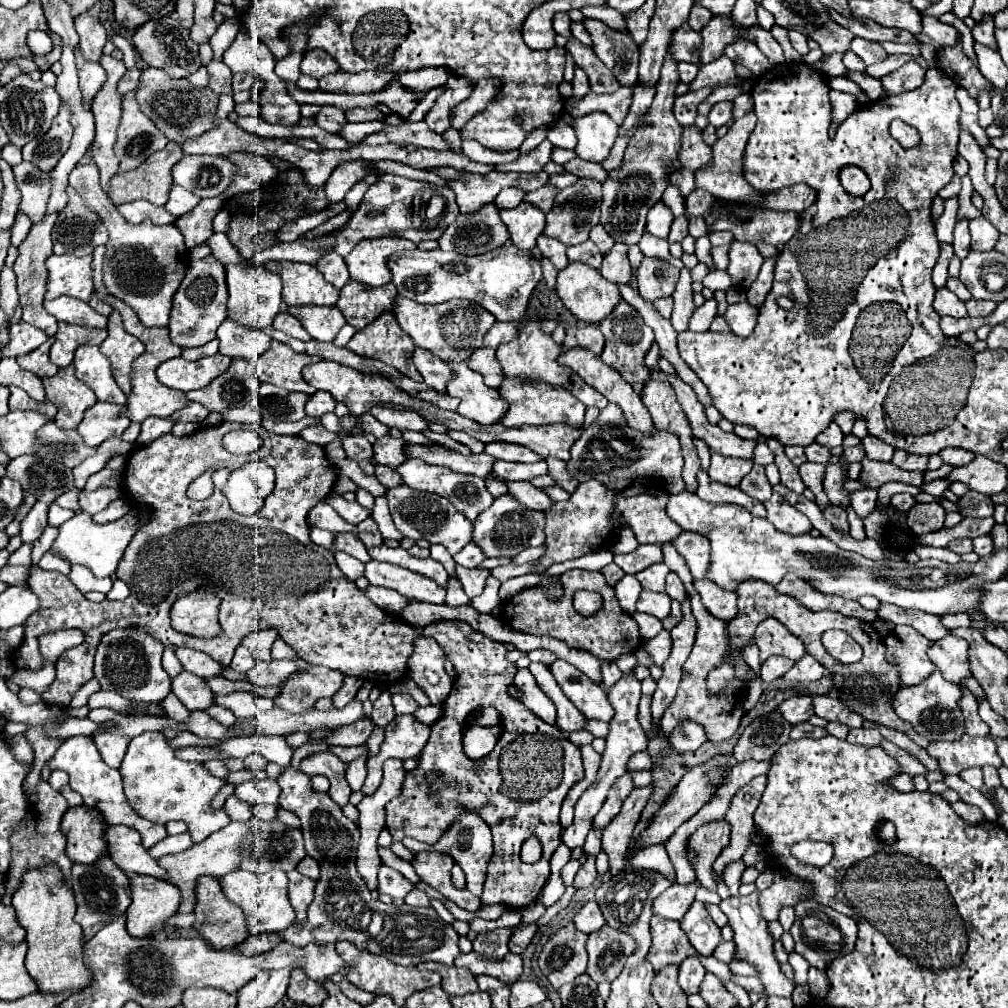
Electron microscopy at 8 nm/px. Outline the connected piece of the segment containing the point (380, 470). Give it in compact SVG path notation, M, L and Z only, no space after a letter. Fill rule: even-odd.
M374 465L376 467L376 477L378 477L378 481L386 487L386 489L392 489L392 487L398 487L398 485L402 485L402 477L396 473L396 471L392 471L390 467L386 467L386 465Z

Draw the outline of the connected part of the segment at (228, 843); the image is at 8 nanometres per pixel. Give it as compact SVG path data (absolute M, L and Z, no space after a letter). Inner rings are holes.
M232 821L230 825L226 825L224 829L220 829L218 833L212 833L208 839L204 839L202 843L192 845L190 849L182 851L182 853L174 853L174 855L164 855L158 859L158 865L162 869L168 871L170 875L170 883L174 883L180 889L182 895L182 907L178 909L178 913L192 913L194 911L194 887L196 887L196 879L200 875L216 875L222 877L230 871L234 871L240 863L240 855L238 855L238 847L242 843L242 839L246 837L246 823L238 823Z

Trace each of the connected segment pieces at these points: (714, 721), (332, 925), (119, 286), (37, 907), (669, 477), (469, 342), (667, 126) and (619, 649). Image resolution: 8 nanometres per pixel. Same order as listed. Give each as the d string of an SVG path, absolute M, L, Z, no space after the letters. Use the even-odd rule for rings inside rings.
M664 543L662 545L662 551L664 551L664 563L668 565L670 571L676 571L686 587L686 591L690 591L690 601L692 601L692 613L698 621L698 633L696 633L696 641L694 641L694 649L690 653L690 657L686 659L684 667L682 667L682 681L678 685L678 693L674 697L674 701L670 703L670 707L664 711L662 719L660 719L660 727L662 727L662 733L668 735L680 719L694 719L698 721L700 725L706 727L706 733L708 733L708 739L710 741L724 741L724 739L730 739L736 731L738 731L738 725L740 725L740 719L744 715L744 697L746 697L746 691L748 691L748 685L758 677L750 667L748 663L742 659L742 657L730 657L730 633L726 631L726 623L714 619L700 603L700 597L698 593L694 591L694 585L692 585L692 577L690 577L690 571L686 567L686 561L682 559L682 555L678 555L678 551L670 545L670 543ZM722 663L732 663L734 667L734 681L730 681L730 687L726 691L726 695L710 695L708 687L706 687L706 677L708 673L722 665Z
M286 767L278 777L280 785L280 807L296 813L302 821L302 833L306 841L306 853L318 859L322 873L316 885L314 901L308 907L306 921L292 925L286 931L278 931L284 943L294 947L306 947L308 943L338 943L350 941L358 949L374 955L388 957L400 965L418 965L422 961L438 961L452 965L460 955L458 933L442 921L432 907L408 907L408 905L386 905L372 899L362 877L356 871L356 849L360 831L338 807L328 793L312 789L310 777L294 767Z
M78 163L70 173L70 187L82 197L88 209L98 213L110 233L110 241L106 243L108 251L104 255L104 285L108 293L130 305L138 313L142 325L166 327L172 297L186 273L186 245L180 229L176 225L158 227L150 219L140 225L122 219L100 187L100 173L94 163Z
M38 867L26 871L26 875L22 875L20 887L12 895L12 905L16 909L18 923L28 933L26 969L32 979L36 979L38 991L60 993L86 989L88 985L92 985L92 973L82 961L82 929L74 921L77 908L74 893L66 883L62 883L62 871L58 871L58 867Z
M610 403L606 409L600 411L598 419L582 431L580 439L570 449L570 461L566 463L566 469L580 483L588 479L598 479L614 491L624 491L632 485L650 483L672 495L686 489L682 481L682 465L684 459L676 435L658 429L654 433L634 431L626 425L620 407Z
M396 297L394 317L404 333L408 333L416 347L438 355L438 359L446 363L462 363L468 361L470 355L482 347L482 339L486 331L494 325L494 317L476 303L452 299L440 305L422 305L404 297ZM446 323L446 325L444 325Z
M666 53L664 67L662 67L662 77L656 85L656 97L654 103L650 105L646 113L646 125L636 131L632 137L622 165L610 173L610 177L604 181L604 195L602 195L602 217L600 223L604 225L606 233L616 241L616 243L626 243L626 245L636 245L642 235L644 235L644 225L646 225L646 213L654 203L660 201L666 181L668 179L668 165L678 159L678 147L680 147L680 137L682 137L682 125L676 121L672 107L676 99L676 85L680 83L678 77L678 61Z
M570 569L560 577L560 581L564 585L564 597L560 601L550 601L540 587L530 587L530 589L520 591L508 603L504 603L504 617L506 617L508 625L522 633L552 635L574 649L588 651L588 653L596 655L598 659L606 659L606 661L618 659L620 655L626 655L626 653L634 653L640 647L638 623L634 623L634 619L626 611L620 609L614 589L608 587L608 583L600 571ZM578 589L596 591L604 597L604 609L596 617L582 617L574 611L572 597L574 597L574 591L578 591ZM628 633L630 633L630 639L628 639Z

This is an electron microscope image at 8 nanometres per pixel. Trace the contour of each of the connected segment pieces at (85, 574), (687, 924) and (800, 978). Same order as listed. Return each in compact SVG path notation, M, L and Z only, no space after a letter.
M72 565L72 571L70 571L68 577L82 593L86 593L86 591L108 593L112 589L112 579L110 577L98 579L98 577L94 577L94 573L88 567L82 567L82 565Z
M694 903L688 915L682 919L682 929L686 931L690 943L700 955L712 955L716 945L722 941L720 927L710 919L704 903Z
M792 951L790 953L790 965L794 967L794 983L798 985L798 983L804 983L806 981L806 973L808 973L808 969L810 969L810 965L808 965L808 961L806 959L802 959L796 951Z

